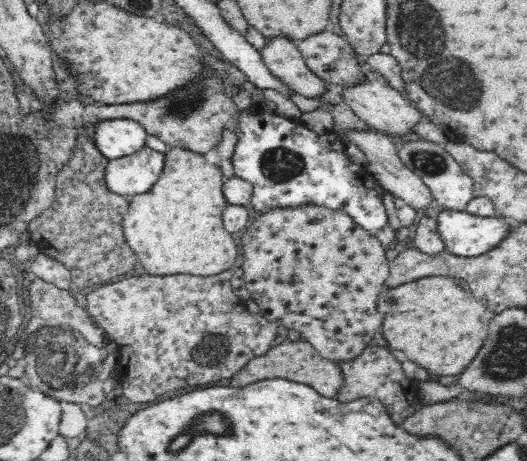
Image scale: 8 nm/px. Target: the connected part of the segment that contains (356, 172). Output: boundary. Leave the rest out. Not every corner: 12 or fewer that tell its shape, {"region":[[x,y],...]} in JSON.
{"region":[[248,108],[232,121],[251,205],[347,213],[389,247],[388,192],[336,132]]}

